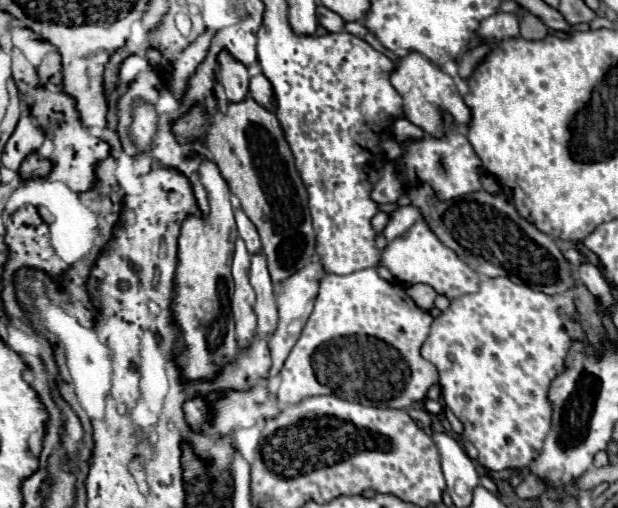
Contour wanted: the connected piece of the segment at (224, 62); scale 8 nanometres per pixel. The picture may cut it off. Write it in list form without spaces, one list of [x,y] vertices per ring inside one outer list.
[[[222,52],[218,56],[218,74],[220,74],[220,82],[226,90],[226,98],[230,102],[242,102],[248,98],[248,70],[244,64],[236,62],[232,56],[228,56],[226,52]]]

